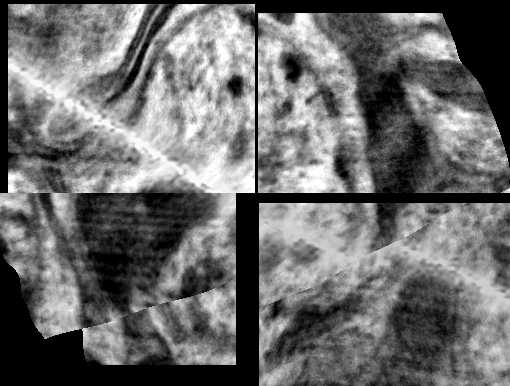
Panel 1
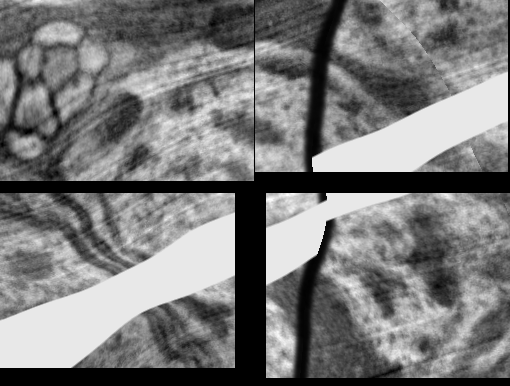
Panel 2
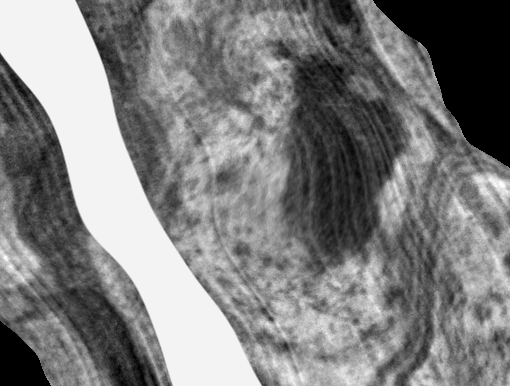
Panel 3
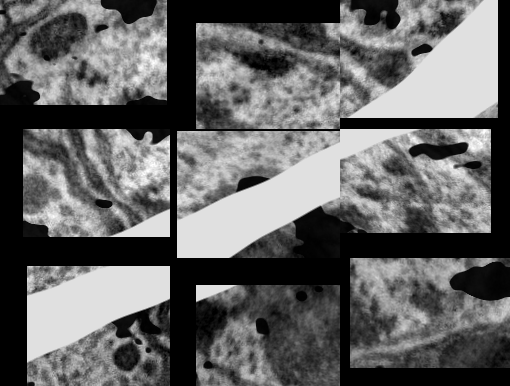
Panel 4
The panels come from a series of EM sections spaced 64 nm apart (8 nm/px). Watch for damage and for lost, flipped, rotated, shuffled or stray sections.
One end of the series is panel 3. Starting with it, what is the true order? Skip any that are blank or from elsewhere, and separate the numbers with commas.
3, 1, 2, 4

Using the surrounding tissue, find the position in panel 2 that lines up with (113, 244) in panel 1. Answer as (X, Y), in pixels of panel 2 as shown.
(343, 354)

